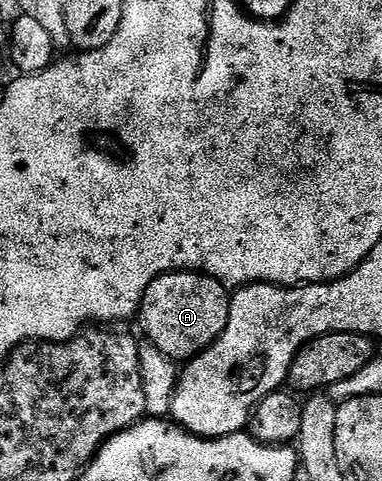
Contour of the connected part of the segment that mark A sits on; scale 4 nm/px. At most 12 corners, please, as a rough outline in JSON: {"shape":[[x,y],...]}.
{"shape":[[207,273],[156,277],[148,344],[178,363],[215,344],[231,293]]}

